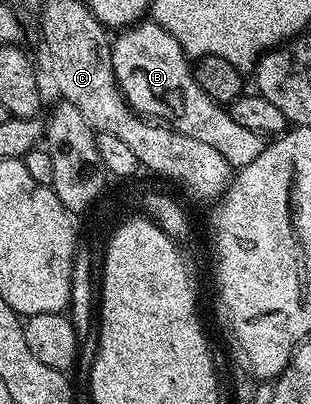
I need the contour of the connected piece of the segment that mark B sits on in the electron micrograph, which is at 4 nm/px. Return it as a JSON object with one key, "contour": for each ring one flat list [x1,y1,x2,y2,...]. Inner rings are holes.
{"contour":[[138,21,118,35,121,36,112,40,113,72,122,97,138,115,156,117,174,131,211,145,218,153,223,153,234,169,251,165,251,161,263,153,266,140,239,125,222,104,211,101,211,97,199,89,193,79,190,56,186,55,179,41,167,33,167,29,152,21]]}

